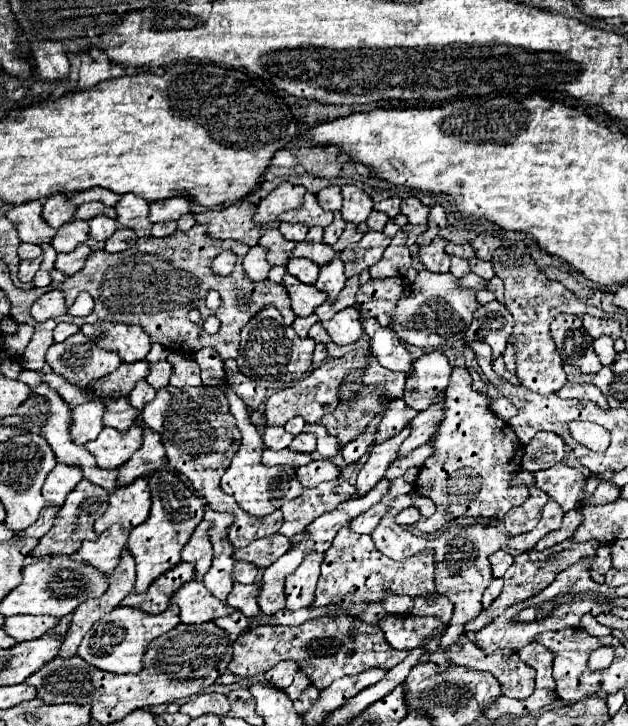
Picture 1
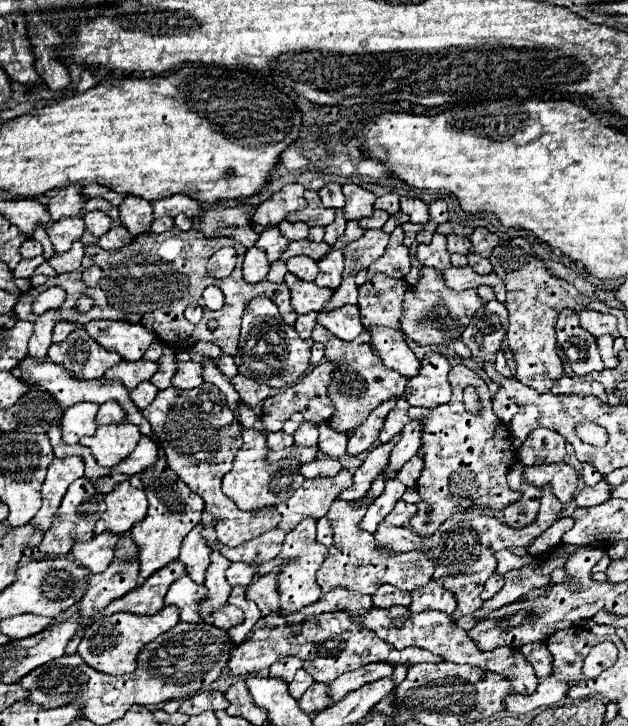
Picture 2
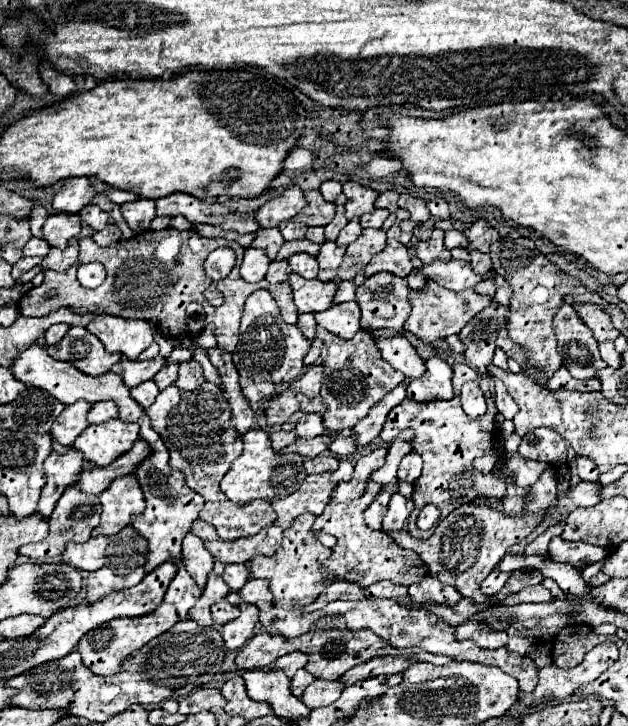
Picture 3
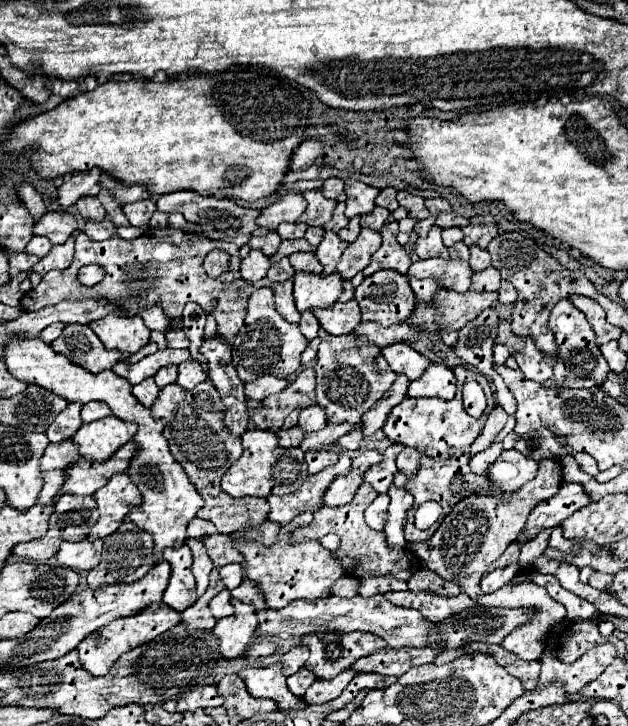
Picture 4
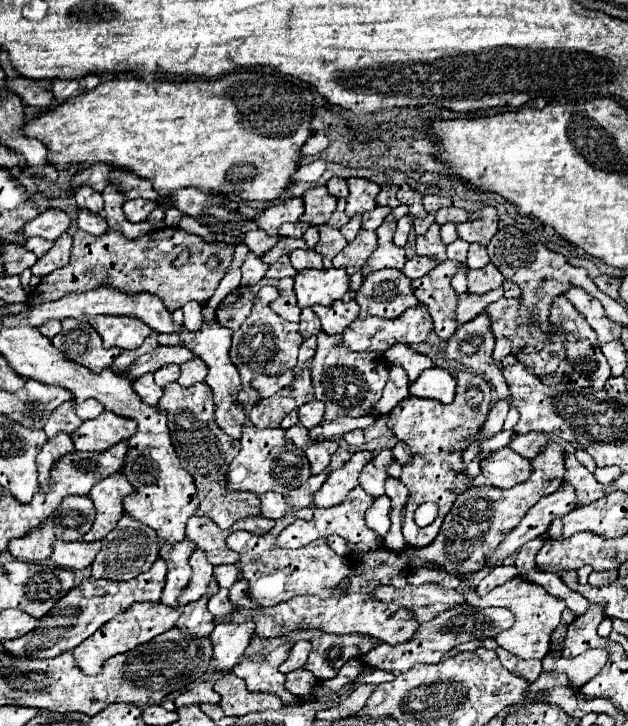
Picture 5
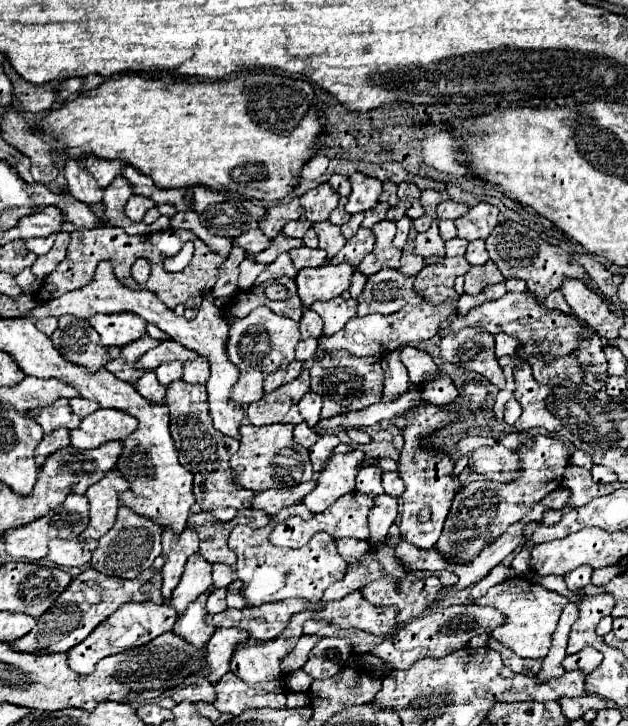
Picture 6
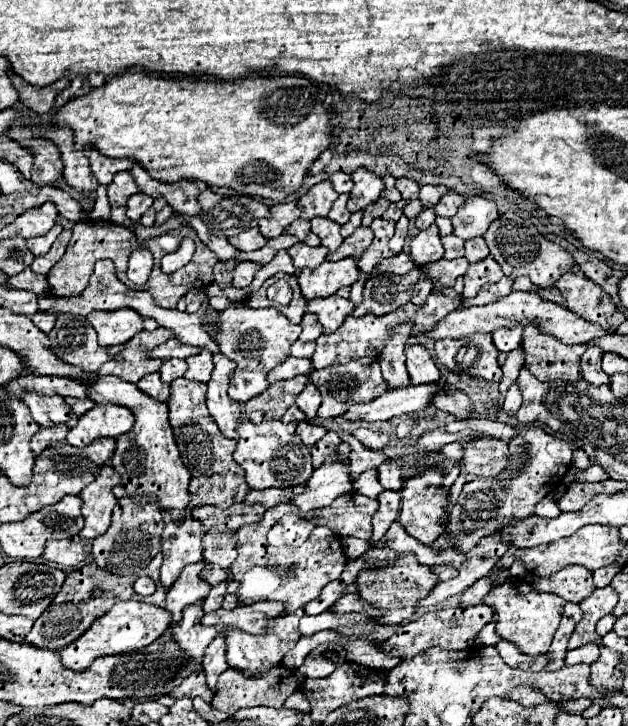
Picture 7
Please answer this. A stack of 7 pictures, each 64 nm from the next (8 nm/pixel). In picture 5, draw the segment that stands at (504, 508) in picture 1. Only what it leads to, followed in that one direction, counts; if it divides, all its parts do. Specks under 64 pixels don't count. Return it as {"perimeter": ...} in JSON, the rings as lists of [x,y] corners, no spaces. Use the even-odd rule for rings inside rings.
{"perimeter":[[[458,372],[458,388],[456,398],[452,404],[440,404],[436,400],[420,400],[420,398],[406,398],[392,410],[392,416],[388,420],[388,428],[396,434],[396,438],[408,444],[412,450],[410,460],[402,466],[400,480],[408,486],[410,498],[404,506],[404,520],[402,520],[402,534],[406,544],[410,546],[428,546],[438,535],[442,520],[452,508],[456,496],[472,486],[472,480],[464,474],[464,462],[462,462],[462,450],[466,448],[466,438],[474,436],[484,424],[486,414],[490,410],[490,386],[484,382],[478,374],[470,372]],[[468,388],[482,388],[484,400],[478,408],[472,408],[466,402],[466,390]],[[416,456],[416,462],[414,462]],[[434,502],[438,506],[438,516],[428,528],[418,528],[414,521],[414,513],[420,504]]]}

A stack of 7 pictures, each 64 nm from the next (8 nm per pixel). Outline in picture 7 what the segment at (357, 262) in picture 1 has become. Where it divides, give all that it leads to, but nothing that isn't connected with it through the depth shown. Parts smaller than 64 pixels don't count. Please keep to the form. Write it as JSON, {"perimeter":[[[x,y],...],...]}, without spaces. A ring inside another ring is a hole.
{"perimeter":[[[360,226],[360,228],[356,228],[354,234],[350,234],[348,238],[344,238],[344,242],[340,244],[340,248],[336,252],[330,252],[326,256],[326,260],[332,260],[334,262],[334,260],[340,260],[340,258],[346,258],[346,256],[360,258],[362,252],[370,246],[372,238],[374,238],[372,230],[366,228],[366,226]]]}

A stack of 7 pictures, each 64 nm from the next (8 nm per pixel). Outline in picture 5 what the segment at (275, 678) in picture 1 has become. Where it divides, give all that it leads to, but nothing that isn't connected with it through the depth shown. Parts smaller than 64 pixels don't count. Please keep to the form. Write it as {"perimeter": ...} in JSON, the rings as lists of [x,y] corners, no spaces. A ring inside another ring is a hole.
{"perimeter":[[[298,640],[298,642],[292,646],[288,658],[280,665],[280,672],[286,675],[289,672],[303,667],[311,649],[312,644],[310,644],[310,640]]]}

